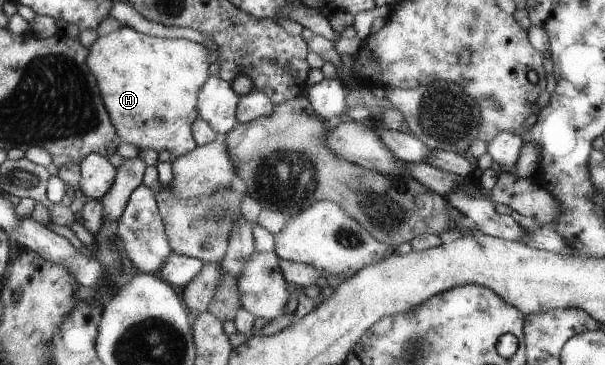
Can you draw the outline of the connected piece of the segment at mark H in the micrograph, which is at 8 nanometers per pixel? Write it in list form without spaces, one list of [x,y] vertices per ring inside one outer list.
[[[123,26],[109,35],[97,37],[89,46],[88,67],[96,75],[99,95],[109,115],[112,115],[112,124],[121,141],[135,145],[140,152],[145,149],[168,151],[173,158],[196,150],[191,125],[200,118],[197,97],[209,79],[209,51],[205,46],[185,39],[149,36],[135,28]]]

